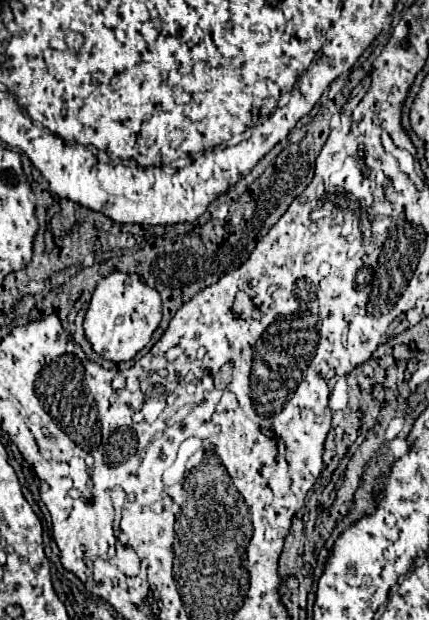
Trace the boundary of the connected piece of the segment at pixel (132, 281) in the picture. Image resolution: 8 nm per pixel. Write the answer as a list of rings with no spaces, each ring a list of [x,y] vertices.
[[[111,272],[97,284],[93,292],[83,322],[85,336],[91,342],[93,350],[103,358],[113,362],[125,362],[131,360],[139,350],[143,350],[145,344],[151,340],[153,332],[161,322],[161,312],[163,312],[161,294],[155,288],[147,286],[139,278],[139,274]]]

